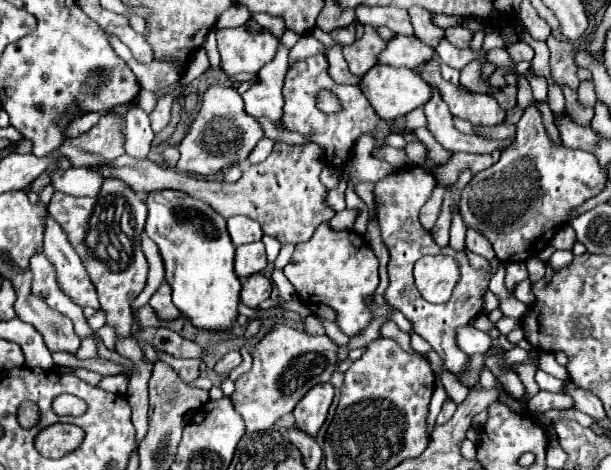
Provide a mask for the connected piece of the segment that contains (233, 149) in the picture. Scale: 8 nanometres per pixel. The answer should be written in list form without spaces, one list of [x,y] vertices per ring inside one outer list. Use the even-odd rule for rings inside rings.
[[[211,86],[201,102],[201,110],[191,122],[189,132],[179,144],[181,158],[177,162],[177,170],[199,174],[199,176],[217,176],[223,170],[235,168],[251,154],[255,144],[265,136],[257,118],[245,114],[243,98],[235,88],[227,86]]]

